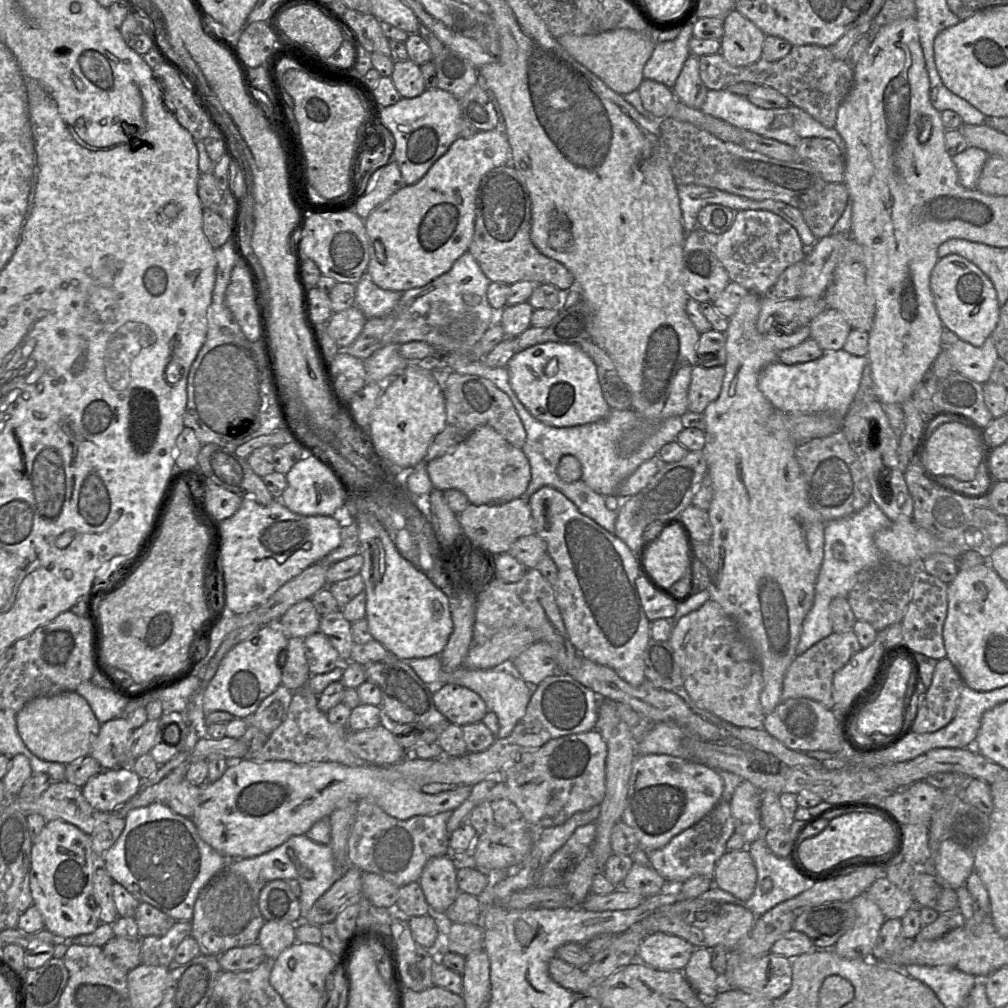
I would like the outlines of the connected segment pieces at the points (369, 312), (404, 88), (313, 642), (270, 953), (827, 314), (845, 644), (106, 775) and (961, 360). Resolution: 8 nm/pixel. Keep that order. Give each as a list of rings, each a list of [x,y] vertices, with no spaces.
[[[366,273],[355,287],[354,306],[359,308],[367,319],[390,314],[404,293],[378,287]]]
[[[410,59],[394,61],[391,79],[402,98],[415,98],[427,90],[420,66]]]
[[[319,631],[304,638],[304,648],[310,675],[328,673],[336,666],[349,662],[341,661],[328,638]]]
[[[266,921],[258,936],[258,944],[267,960],[274,961],[286,948],[296,942],[296,924],[287,921]]]
[[[827,308],[810,323],[810,337],[823,351],[843,349],[844,343],[852,330],[844,316],[837,310]]]
[[[833,631],[803,654],[797,655],[789,665],[783,679],[781,701],[806,697],[821,703],[827,709],[834,710],[835,703],[832,696],[834,675],[848,663],[852,656],[862,649],[853,631],[845,633]]]
[[[129,767],[102,770],[81,787],[87,802],[96,810],[108,812],[120,807],[141,787],[142,779]]]
[[[991,337],[979,347],[960,339],[944,347],[956,372],[979,384],[989,381],[993,366],[999,358]]]

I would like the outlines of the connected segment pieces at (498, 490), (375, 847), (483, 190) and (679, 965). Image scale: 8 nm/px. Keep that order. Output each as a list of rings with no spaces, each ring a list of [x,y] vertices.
[[[489,425],[478,426],[453,450],[428,462],[426,470],[435,489],[441,491],[460,490],[466,495],[469,503],[473,505],[499,504],[520,498],[525,493],[531,480],[530,463],[522,449],[513,446]]]
[[[362,798],[357,803],[356,818],[348,837],[351,866],[378,874],[400,888],[418,882],[429,859],[448,854],[450,834],[446,825],[453,811],[400,820],[385,813],[372,799]]]
[[[506,164],[488,172],[481,180],[475,201],[475,227],[469,252],[491,282],[512,285],[519,281],[551,284],[566,290],[575,281],[560,262],[540,253],[530,238],[531,202],[517,170]]]
[[[658,932],[640,942],[637,960],[656,970],[683,972],[694,950],[686,940]]]

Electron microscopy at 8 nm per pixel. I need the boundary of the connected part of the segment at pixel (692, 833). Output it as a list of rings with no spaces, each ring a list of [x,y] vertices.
[[[720,801],[709,814],[674,836],[663,848],[645,852],[650,866],[668,883],[679,885],[695,876],[713,879],[716,863],[726,852],[726,843],[734,832],[730,802]]]

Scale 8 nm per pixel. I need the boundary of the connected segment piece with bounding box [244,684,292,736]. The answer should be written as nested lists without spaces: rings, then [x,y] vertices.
[[[280,684],[276,690],[260,703],[250,718],[244,718],[248,725],[259,728],[269,736],[284,721],[292,699],[292,691]]]

